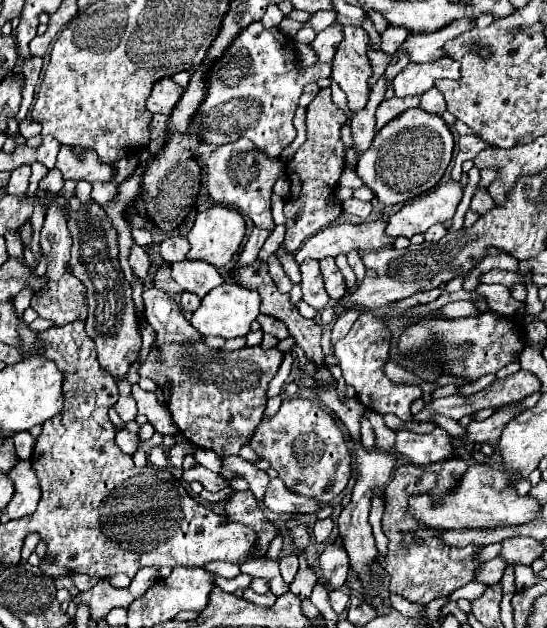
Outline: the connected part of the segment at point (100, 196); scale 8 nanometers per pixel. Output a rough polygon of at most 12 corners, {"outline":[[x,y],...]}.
{"outline":[[93,183],[91,197],[109,205],[117,197],[117,183]]}

